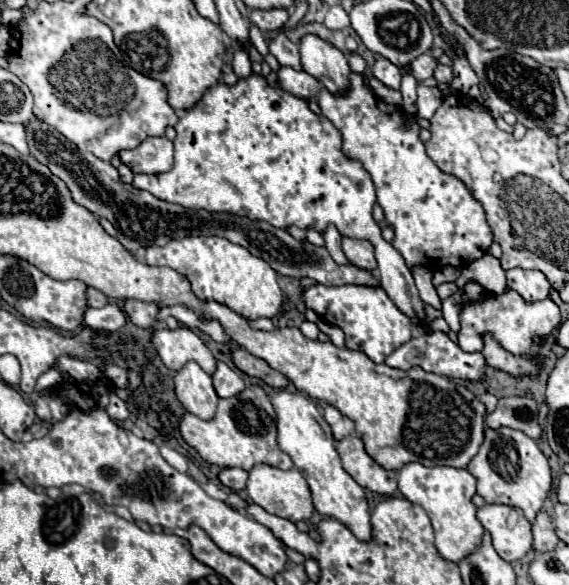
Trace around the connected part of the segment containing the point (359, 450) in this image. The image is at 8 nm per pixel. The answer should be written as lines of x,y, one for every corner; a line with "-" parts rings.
346,436
336,442
336,452
342,458
344,470
362,486
376,494
394,494
396,476
378,466
364,450
364,442
358,436

